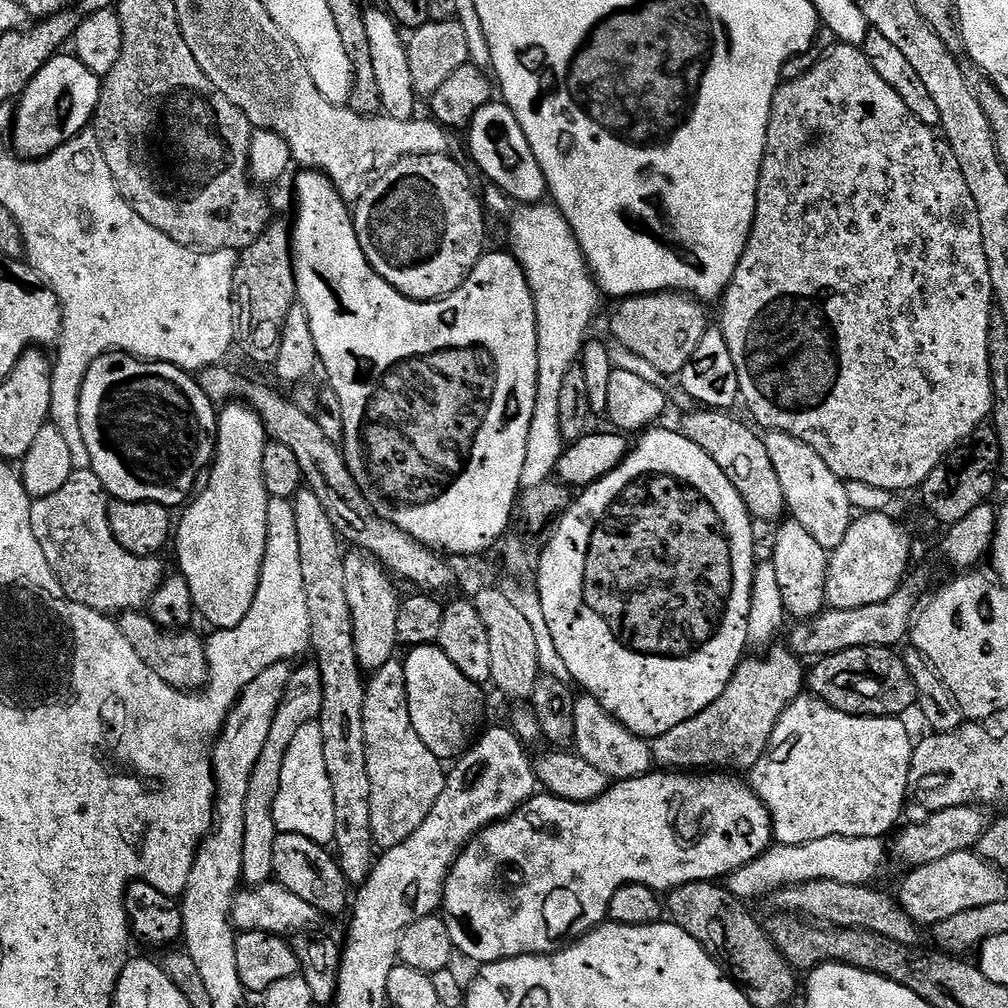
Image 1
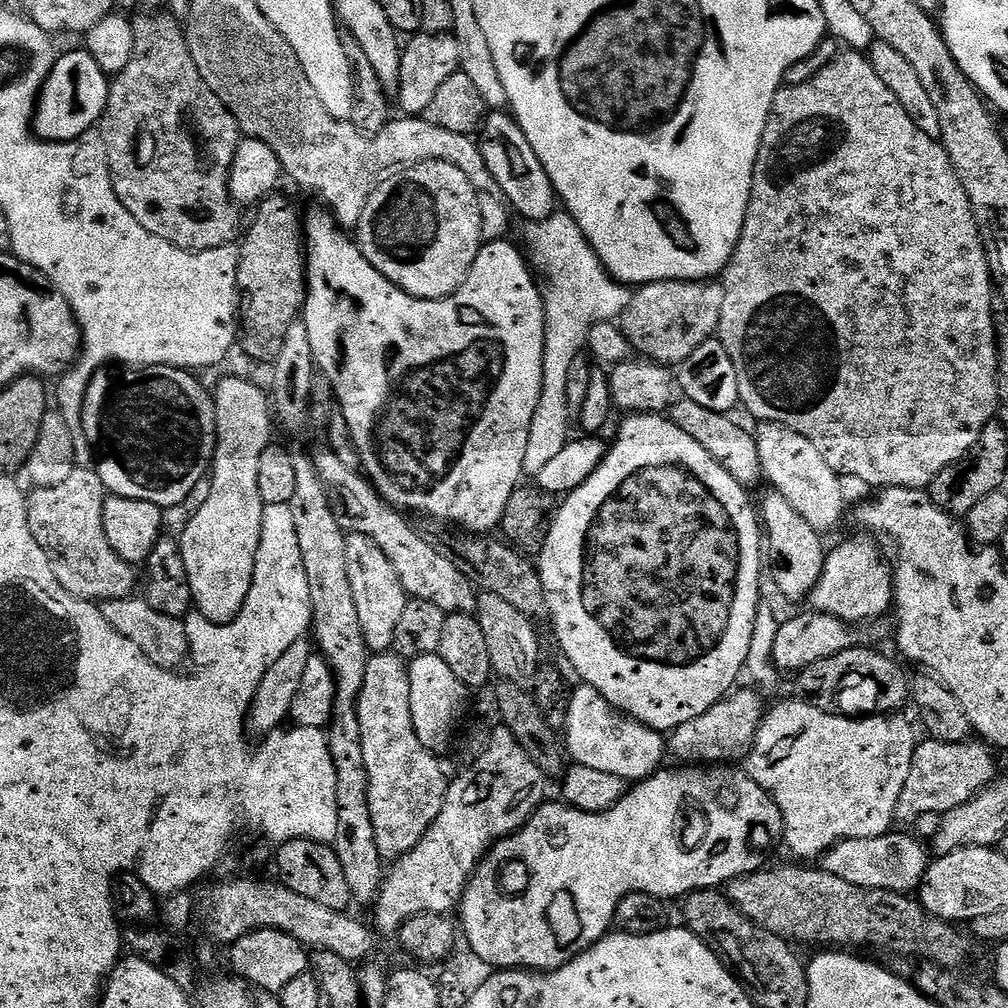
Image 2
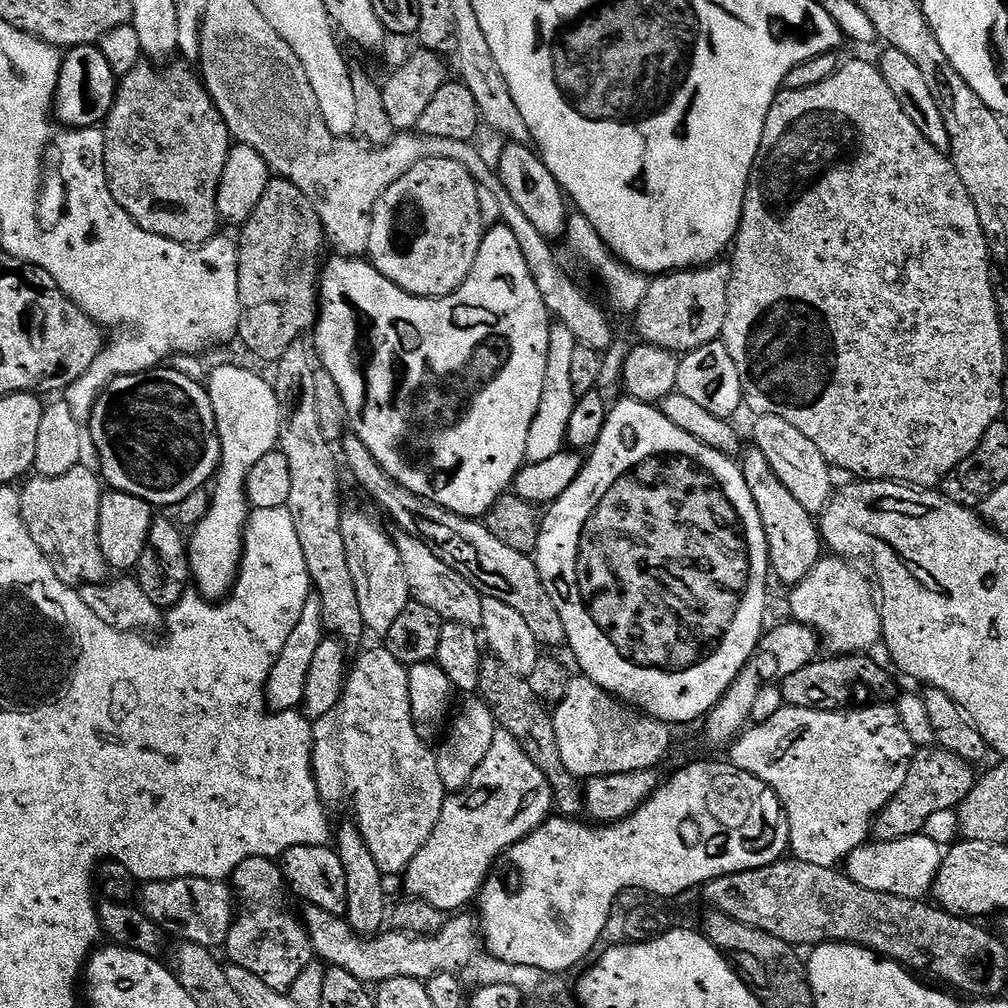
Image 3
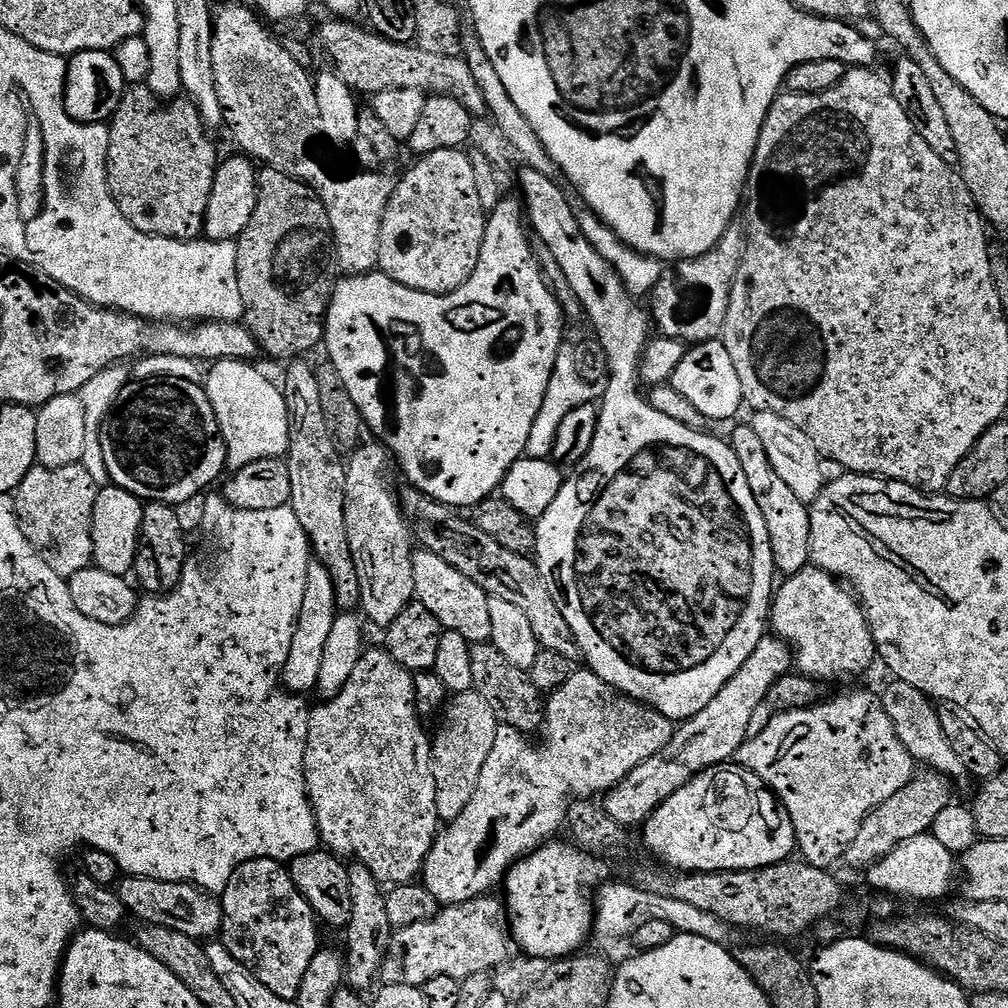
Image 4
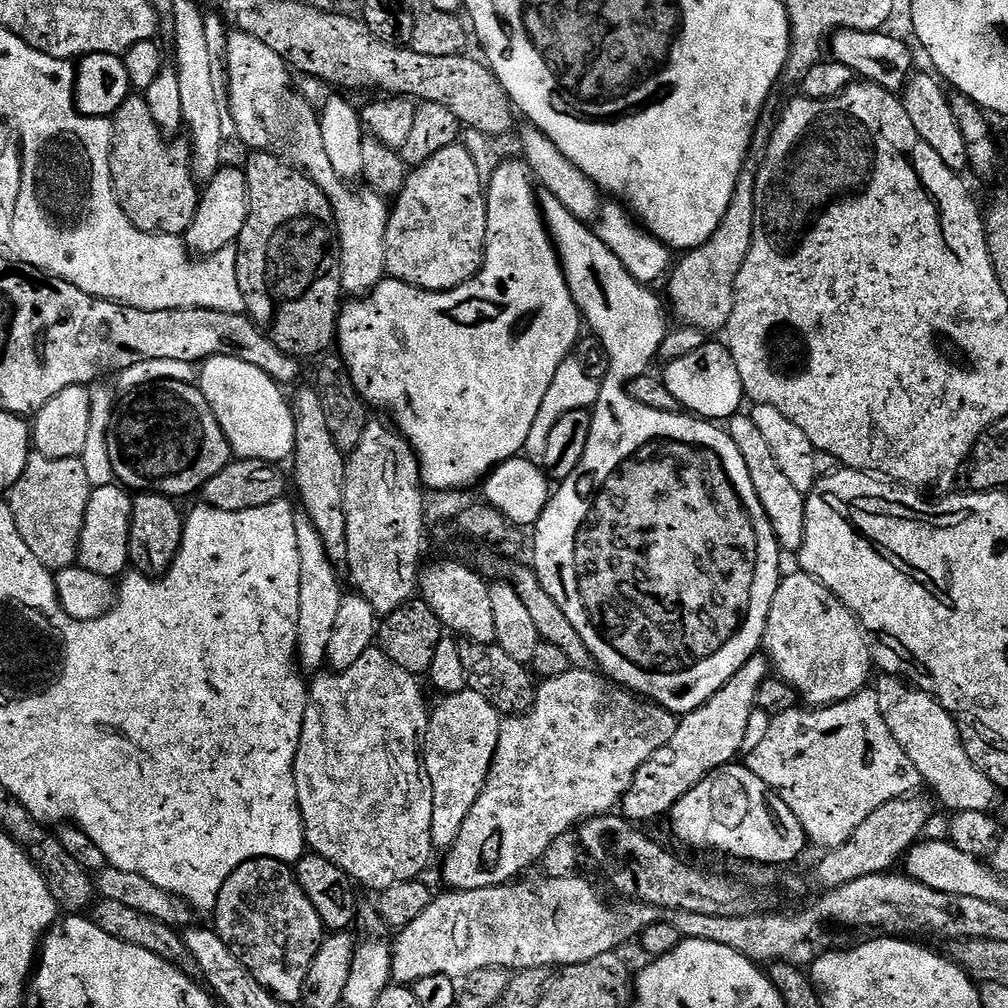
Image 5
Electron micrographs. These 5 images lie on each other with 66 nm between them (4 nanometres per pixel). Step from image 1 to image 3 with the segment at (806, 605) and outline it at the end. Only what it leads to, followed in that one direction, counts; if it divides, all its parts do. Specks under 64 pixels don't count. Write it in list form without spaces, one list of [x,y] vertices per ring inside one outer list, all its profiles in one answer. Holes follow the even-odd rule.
[[[755,446],[743,449],[739,466],[744,471],[746,486],[750,486],[750,494],[754,498],[754,506],[758,506],[758,518],[762,518],[762,530],[766,530],[768,543],[768,567],[771,575],[776,576],[787,586],[795,586],[814,570],[814,566],[822,558],[822,537],[818,527],[818,520],[813,513],[805,510],[794,499],[794,494],[782,486],[782,478],[774,474],[770,461],[762,450]]]

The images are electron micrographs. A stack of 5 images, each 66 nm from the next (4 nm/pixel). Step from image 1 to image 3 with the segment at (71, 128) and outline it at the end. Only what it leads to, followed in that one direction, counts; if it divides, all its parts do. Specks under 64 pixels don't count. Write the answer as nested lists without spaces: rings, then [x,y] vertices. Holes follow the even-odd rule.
[[[96,44],[67,49],[60,62],[60,77],[54,97],[54,116],[66,128],[95,128],[107,120],[116,97],[118,77]]]

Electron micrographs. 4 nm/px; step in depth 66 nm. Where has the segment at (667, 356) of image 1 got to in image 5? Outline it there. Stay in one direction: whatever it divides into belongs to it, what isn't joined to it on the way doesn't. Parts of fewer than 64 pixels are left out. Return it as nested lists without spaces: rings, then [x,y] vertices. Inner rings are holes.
[[[749,158],[744,162],[744,169],[736,183],[730,206],[714,234],[705,244],[685,251],[684,256],[675,261],[667,277],[667,303],[670,312],[676,316],[685,328],[696,328],[698,331],[711,334],[723,333],[730,322],[736,297],[736,276],[750,254],[754,238],[754,198],[756,197],[756,174],[760,171],[760,160]]]

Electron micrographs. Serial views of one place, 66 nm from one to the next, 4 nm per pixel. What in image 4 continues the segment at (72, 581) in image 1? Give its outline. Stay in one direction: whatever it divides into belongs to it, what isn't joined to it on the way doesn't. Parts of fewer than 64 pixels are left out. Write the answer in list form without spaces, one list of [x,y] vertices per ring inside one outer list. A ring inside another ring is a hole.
[[[71,464],[61,468],[34,467],[30,474],[16,487],[14,499],[16,502],[16,517],[22,526],[22,534],[34,546],[34,550],[54,570],[54,574],[65,578],[78,574],[78,570],[86,570],[92,564],[92,519],[94,518],[94,502],[98,485],[94,478],[81,464]]]

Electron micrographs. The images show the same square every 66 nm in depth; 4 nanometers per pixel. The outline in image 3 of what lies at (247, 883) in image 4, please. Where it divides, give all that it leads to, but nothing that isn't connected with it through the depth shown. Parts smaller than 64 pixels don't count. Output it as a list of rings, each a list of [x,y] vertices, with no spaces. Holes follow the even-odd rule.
[[[267,856],[246,858],[246,862],[232,871],[230,884],[242,907],[230,926],[227,959],[242,966],[242,970],[250,970],[250,974],[262,978],[270,990],[287,993],[294,986],[298,974],[313,963],[314,953],[301,917],[284,909],[286,885],[283,867]]]

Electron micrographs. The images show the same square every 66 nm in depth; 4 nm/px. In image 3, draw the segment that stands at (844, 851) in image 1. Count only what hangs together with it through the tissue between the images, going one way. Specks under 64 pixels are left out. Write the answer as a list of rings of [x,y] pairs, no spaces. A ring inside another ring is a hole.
[[[923,834],[897,840],[882,840],[863,844],[848,856],[846,874],[866,890],[894,894],[898,898],[924,900],[929,895],[940,869],[942,848]]]

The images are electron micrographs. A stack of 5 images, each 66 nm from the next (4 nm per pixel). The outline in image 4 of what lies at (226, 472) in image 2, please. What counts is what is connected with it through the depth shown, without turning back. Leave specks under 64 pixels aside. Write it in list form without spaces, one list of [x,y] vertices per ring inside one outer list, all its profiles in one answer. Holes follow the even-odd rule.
[[[218,360],[207,369],[206,391],[224,439],[227,467],[235,470],[262,458],[280,458],[288,450],[288,411],[284,393],[251,363]]]

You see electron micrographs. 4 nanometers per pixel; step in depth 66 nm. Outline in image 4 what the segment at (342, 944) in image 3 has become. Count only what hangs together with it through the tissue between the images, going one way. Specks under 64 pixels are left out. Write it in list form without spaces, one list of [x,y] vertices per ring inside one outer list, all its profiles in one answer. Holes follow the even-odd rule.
[[[489,894],[470,902],[449,904],[441,907],[434,918],[418,922],[418,926],[395,929],[381,962],[379,983],[423,988],[430,978],[445,976],[461,981],[470,974],[491,973],[507,965],[514,941],[506,923],[505,905],[494,897]]]

